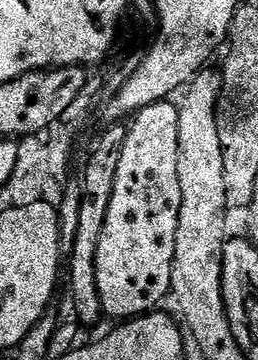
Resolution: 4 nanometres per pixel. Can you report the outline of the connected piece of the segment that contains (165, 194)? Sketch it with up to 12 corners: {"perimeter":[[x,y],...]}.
{"perimeter":[[180,109],[133,115],[98,241],[102,313],[170,294]]}

